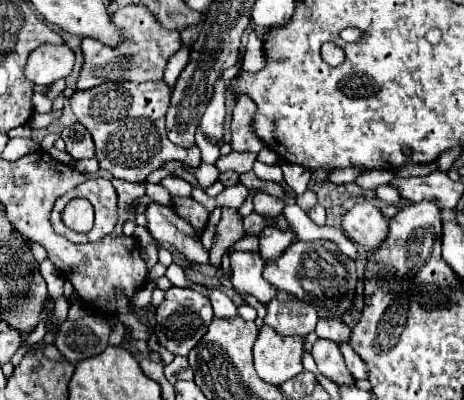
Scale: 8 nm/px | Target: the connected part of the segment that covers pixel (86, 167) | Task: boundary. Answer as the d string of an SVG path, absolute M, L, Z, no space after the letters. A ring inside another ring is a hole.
M95 157L83 159L83 161L73 161L71 165L73 165L77 171L81 171L81 173L95 173L95 171L99 169L99 163L97 163Z

